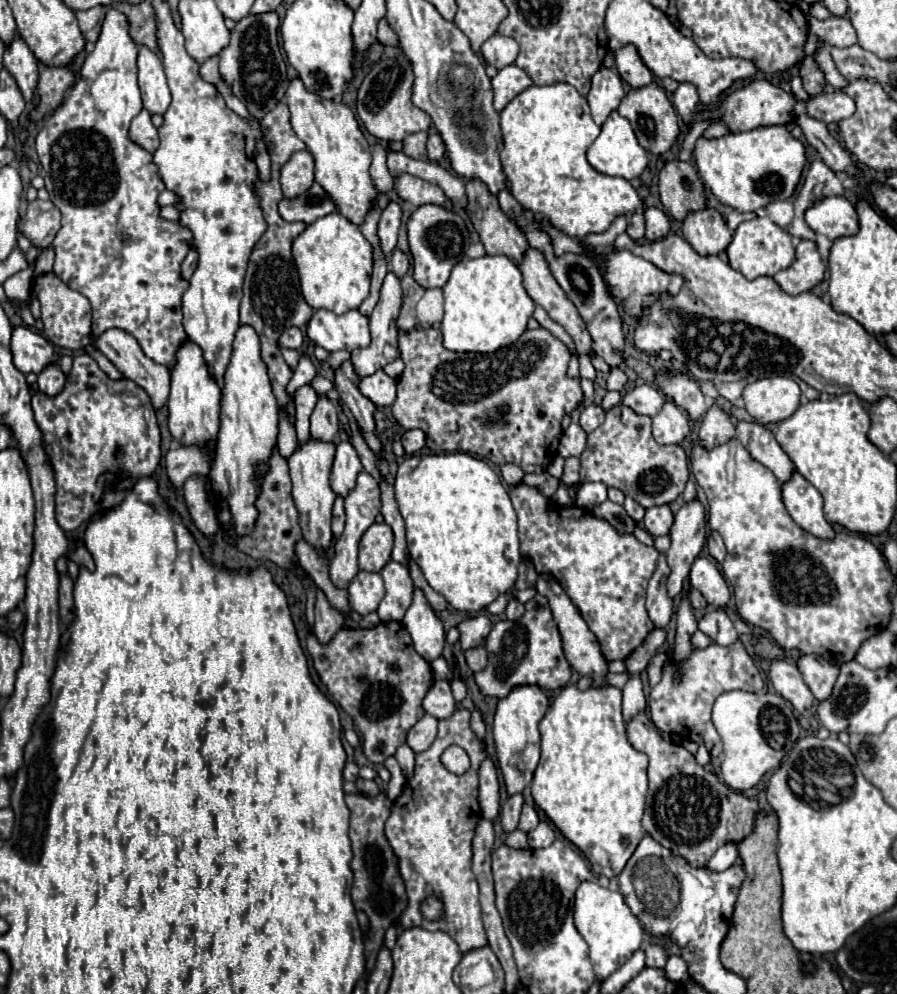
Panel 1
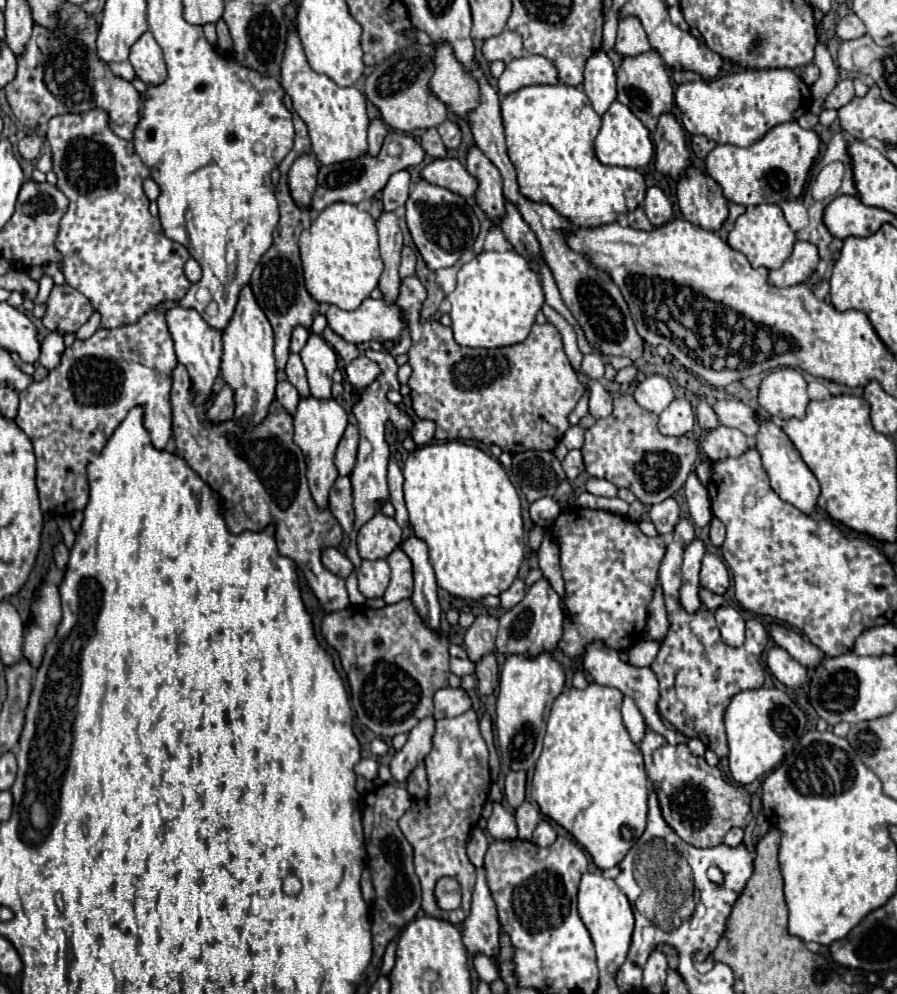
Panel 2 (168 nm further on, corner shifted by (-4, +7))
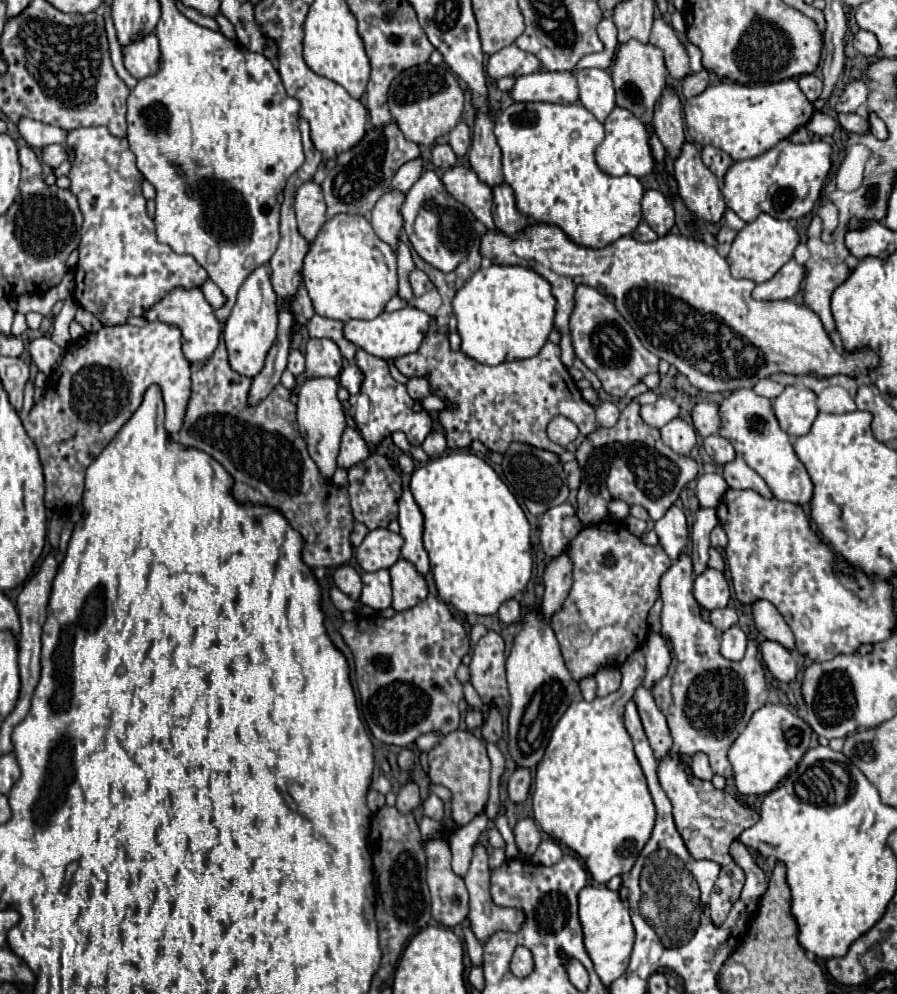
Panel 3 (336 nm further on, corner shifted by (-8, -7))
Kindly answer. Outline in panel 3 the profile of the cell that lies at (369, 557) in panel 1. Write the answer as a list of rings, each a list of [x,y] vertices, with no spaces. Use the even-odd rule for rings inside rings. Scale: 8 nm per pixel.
[[[374,529],[356,549],[356,561],[364,571],[380,571],[392,567],[400,559],[404,539],[388,529]]]

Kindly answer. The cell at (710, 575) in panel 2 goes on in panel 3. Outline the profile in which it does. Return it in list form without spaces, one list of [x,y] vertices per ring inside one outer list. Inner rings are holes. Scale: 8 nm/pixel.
[[[706,569],[702,575],[698,575],[698,579],[694,581],[694,597],[708,611],[726,607],[730,601],[730,585],[724,573]]]

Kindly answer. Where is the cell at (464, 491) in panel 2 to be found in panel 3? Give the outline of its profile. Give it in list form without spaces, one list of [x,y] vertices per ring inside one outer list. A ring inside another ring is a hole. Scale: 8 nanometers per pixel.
[[[458,450],[448,455],[442,455],[442,457],[436,457],[436,459],[430,459],[426,465],[418,467],[414,473],[412,473],[412,481],[410,481],[410,491],[416,499],[416,505],[420,507],[422,515],[424,515],[424,547],[426,547],[426,553],[430,557],[430,569],[432,569],[432,575],[434,575],[434,581],[438,595],[444,603],[456,607],[458,611],[466,613],[466,615],[496,615],[500,605],[508,599],[514,599],[518,593],[522,593],[530,581],[530,575],[532,575],[532,553],[530,553],[530,523],[522,511],[522,507],[518,505],[516,497],[510,493],[510,489],[502,483],[502,479],[498,477],[498,473],[484,461],[480,459],[478,455],[474,453]]]

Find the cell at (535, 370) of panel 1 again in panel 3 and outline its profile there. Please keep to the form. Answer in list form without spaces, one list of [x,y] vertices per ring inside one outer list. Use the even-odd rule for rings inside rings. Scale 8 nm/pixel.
[[[427,332],[420,349],[394,359],[394,365],[402,375],[426,377],[432,393],[452,403],[452,409],[444,407],[438,413],[438,421],[446,431],[448,449],[468,449],[472,441],[482,441],[490,451],[504,455],[512,443],[528,443],[560,455],[567,448],[546,437],[546,425],[552,417],[564,415],[570,421],[578,421],[579,435],[572,443],[573,451],[598,429],[594,407],[582,399],[576,381],[560,361],[560,347],[552,341],[546,341],[542,351],[532,359],[488,367],[466,357],[462,351],[452,351],[446,335]]]

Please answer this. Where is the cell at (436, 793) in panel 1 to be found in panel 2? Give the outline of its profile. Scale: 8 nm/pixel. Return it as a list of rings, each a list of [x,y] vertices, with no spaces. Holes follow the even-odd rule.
[[[472,709],[458,717],[436,721],[432,751],[426,755],[424,763],[430,781],[428,799],[414,801],[412,809],[400,819],[400,829],[414,847],[414,867],[422,883],[422,911],[456,925],[468,917],[472,885],[476,881],[476,869],[464,853],[466,841],[480,819],[482,805],[486,803],[492,785],[488,771],[488,749],[478,729],[478,717]],[[446,875],[456,877],[462,885],[462,905],[454,911],[440,909],[434,897],[436,881]]]

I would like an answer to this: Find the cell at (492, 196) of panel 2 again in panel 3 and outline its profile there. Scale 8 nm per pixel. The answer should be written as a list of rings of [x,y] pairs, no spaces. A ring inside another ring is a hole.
[[[478,113],[474,123],[474,141],[468,151],[470,165],[476,171],[478,179],[488,187],[496,187],[496,183],[504,183],[500,169],[500,147],[494,135],[494,123]]]

